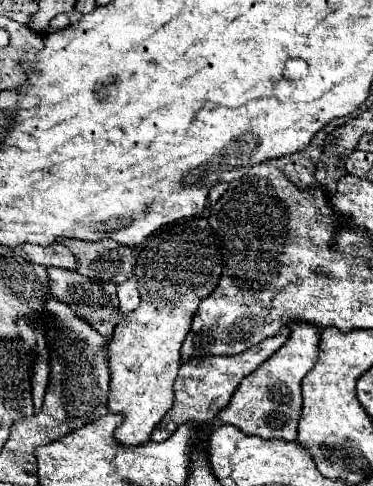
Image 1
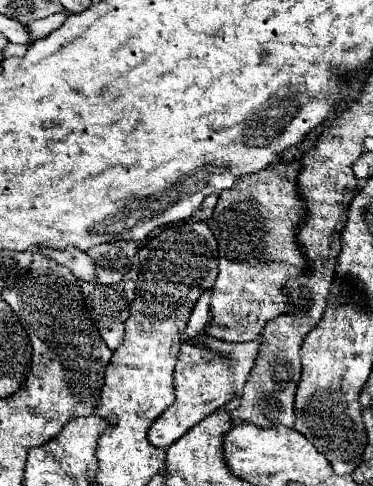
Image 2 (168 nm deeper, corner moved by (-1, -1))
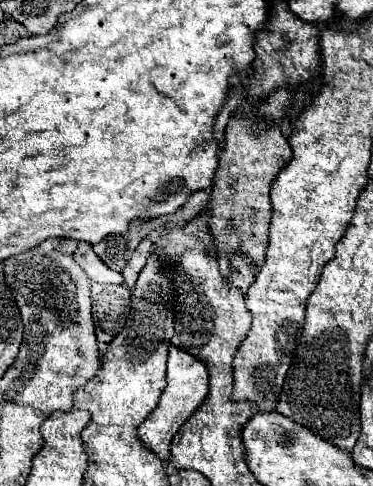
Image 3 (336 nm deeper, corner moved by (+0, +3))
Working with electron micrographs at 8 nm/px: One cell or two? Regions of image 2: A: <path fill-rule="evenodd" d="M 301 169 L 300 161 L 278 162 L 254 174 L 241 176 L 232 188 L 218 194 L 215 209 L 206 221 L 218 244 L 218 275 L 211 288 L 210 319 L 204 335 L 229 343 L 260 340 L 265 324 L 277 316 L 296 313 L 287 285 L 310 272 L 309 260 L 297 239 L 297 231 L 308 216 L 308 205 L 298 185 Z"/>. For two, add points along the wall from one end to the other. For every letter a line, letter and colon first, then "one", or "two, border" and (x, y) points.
A: one

